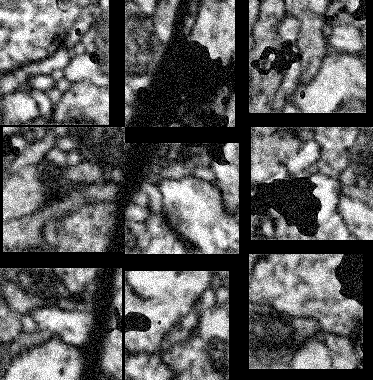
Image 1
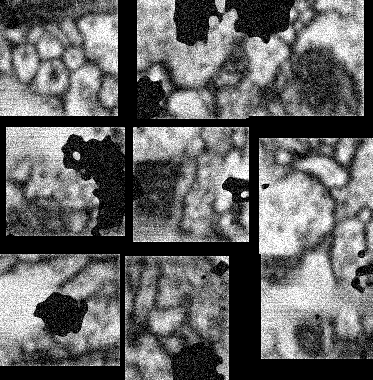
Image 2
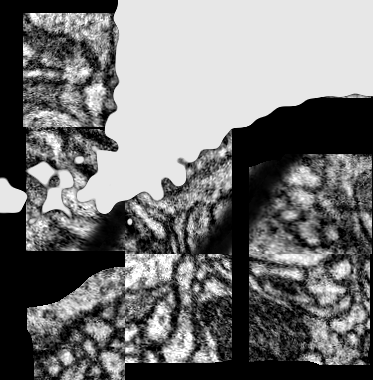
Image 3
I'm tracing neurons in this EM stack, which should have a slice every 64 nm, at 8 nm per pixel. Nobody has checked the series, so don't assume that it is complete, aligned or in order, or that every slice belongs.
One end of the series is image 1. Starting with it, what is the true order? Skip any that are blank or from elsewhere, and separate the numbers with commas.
1, 2, 3

